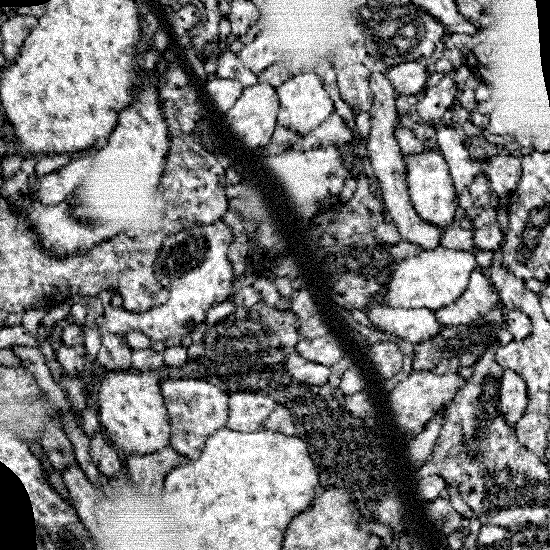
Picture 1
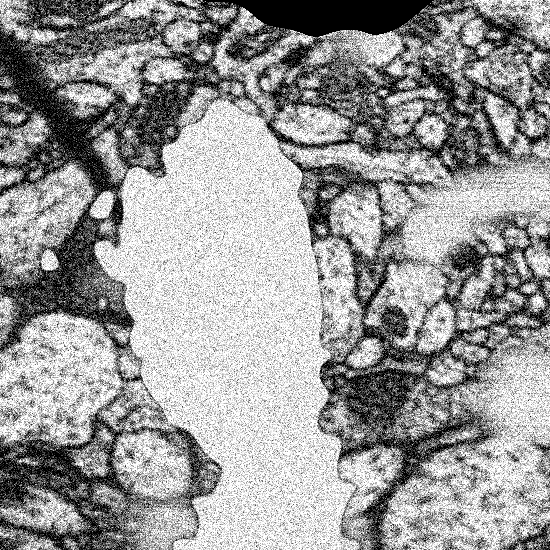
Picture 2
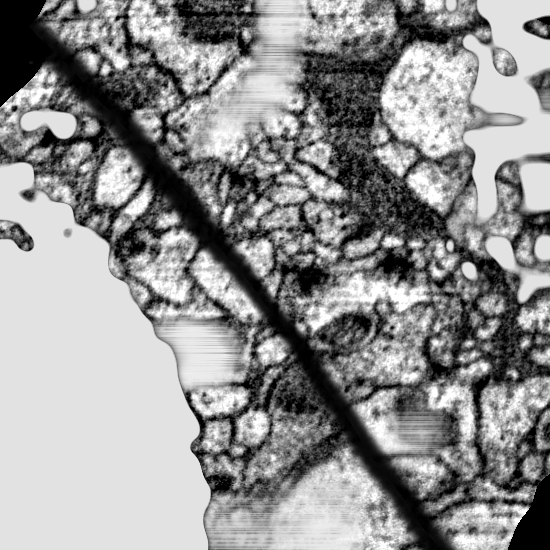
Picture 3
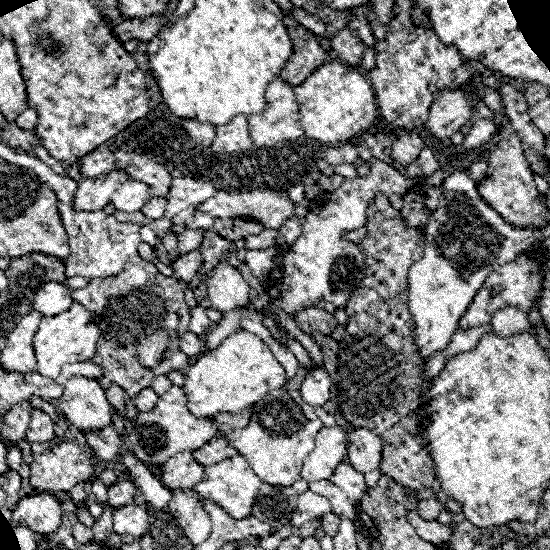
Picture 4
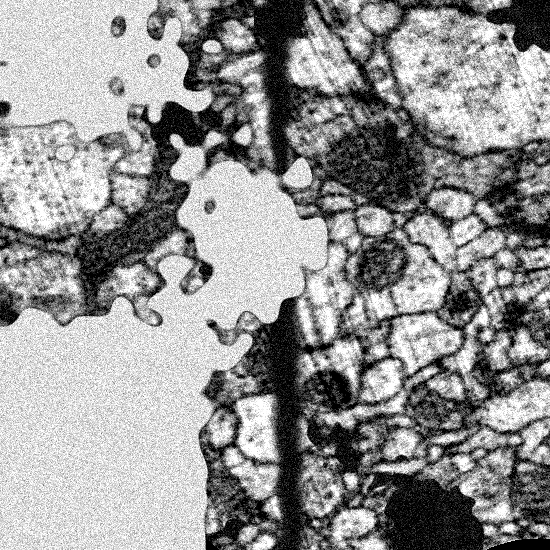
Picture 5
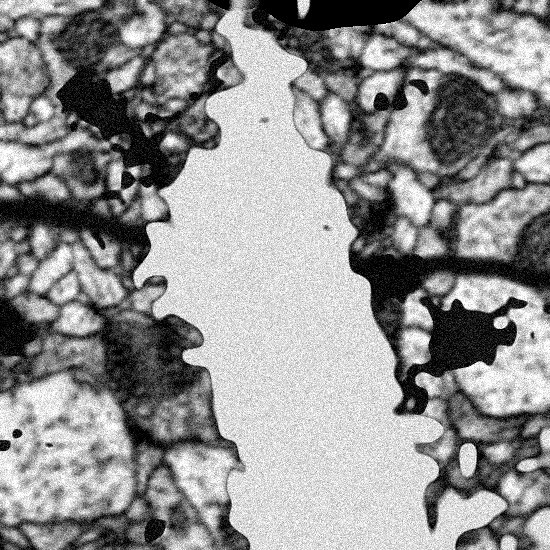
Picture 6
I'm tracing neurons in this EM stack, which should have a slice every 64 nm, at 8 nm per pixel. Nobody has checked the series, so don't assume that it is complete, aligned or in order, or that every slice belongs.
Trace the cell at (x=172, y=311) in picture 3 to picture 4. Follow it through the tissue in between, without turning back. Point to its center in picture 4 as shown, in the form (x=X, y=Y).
(x=213, y=452)

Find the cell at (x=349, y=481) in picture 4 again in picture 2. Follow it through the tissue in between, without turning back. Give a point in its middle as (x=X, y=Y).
(x=474, y=354)

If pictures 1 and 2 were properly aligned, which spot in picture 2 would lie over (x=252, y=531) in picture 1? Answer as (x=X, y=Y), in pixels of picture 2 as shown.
(x=14, y=377)

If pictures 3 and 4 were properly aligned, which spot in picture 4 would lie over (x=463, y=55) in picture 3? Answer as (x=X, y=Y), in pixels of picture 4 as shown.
(x=194, y=20)

